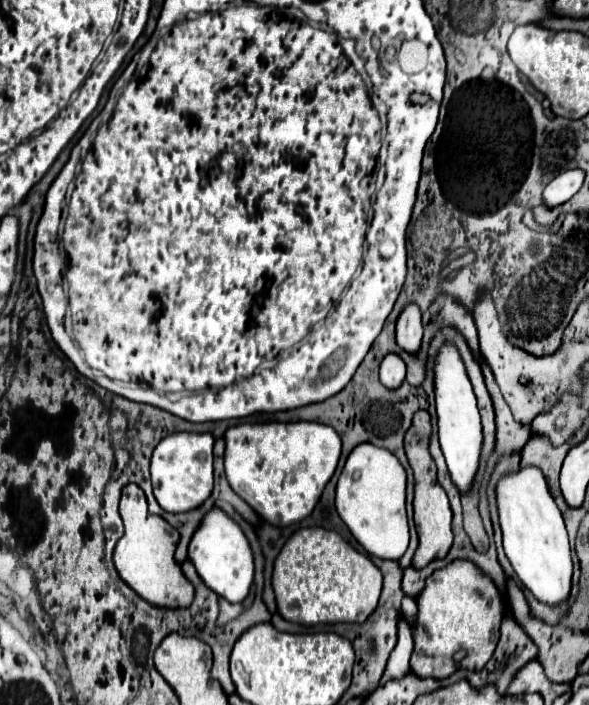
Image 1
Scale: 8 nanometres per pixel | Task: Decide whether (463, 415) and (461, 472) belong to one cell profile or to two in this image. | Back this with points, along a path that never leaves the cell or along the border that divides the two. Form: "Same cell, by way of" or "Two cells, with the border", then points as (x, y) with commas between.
Same cell, by way of (462, 444)

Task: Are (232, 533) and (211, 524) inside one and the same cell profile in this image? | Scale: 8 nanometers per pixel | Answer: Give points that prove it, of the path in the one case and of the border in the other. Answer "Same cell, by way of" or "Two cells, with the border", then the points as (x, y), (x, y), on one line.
Same cell, by way of (222, 524)

